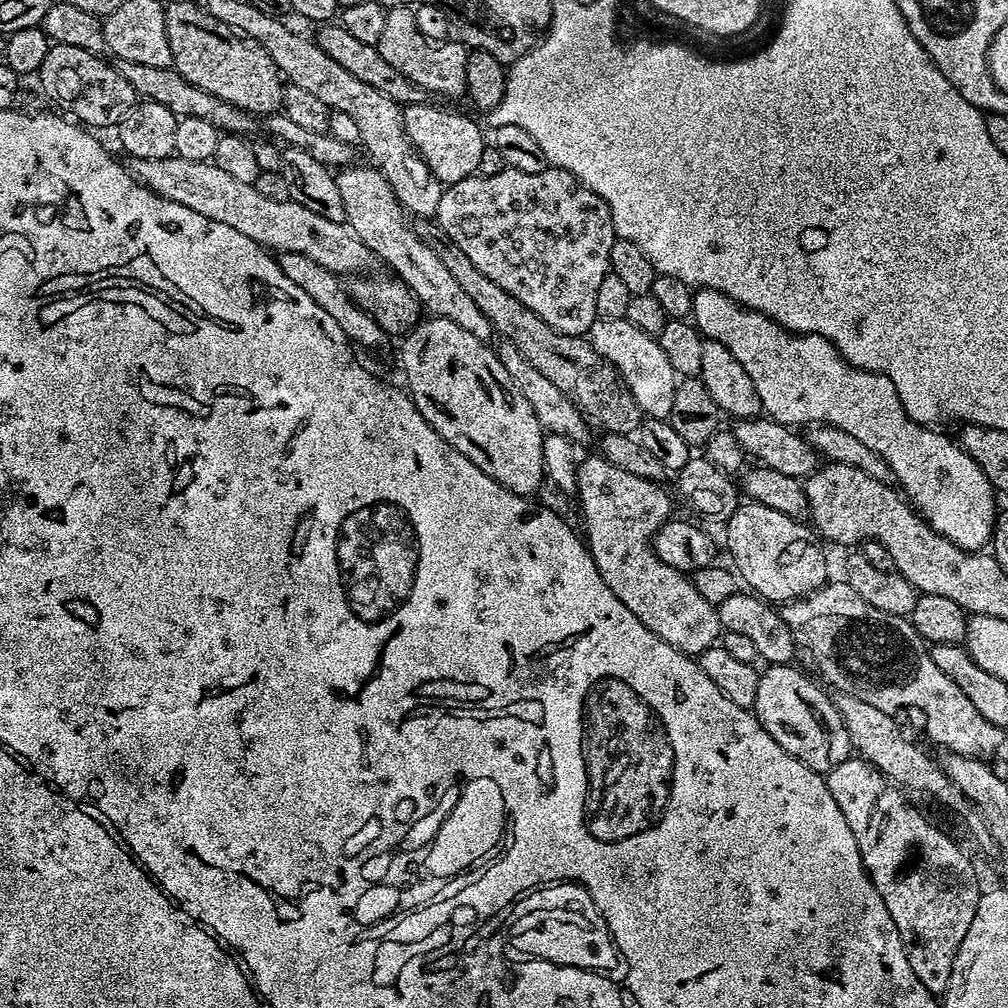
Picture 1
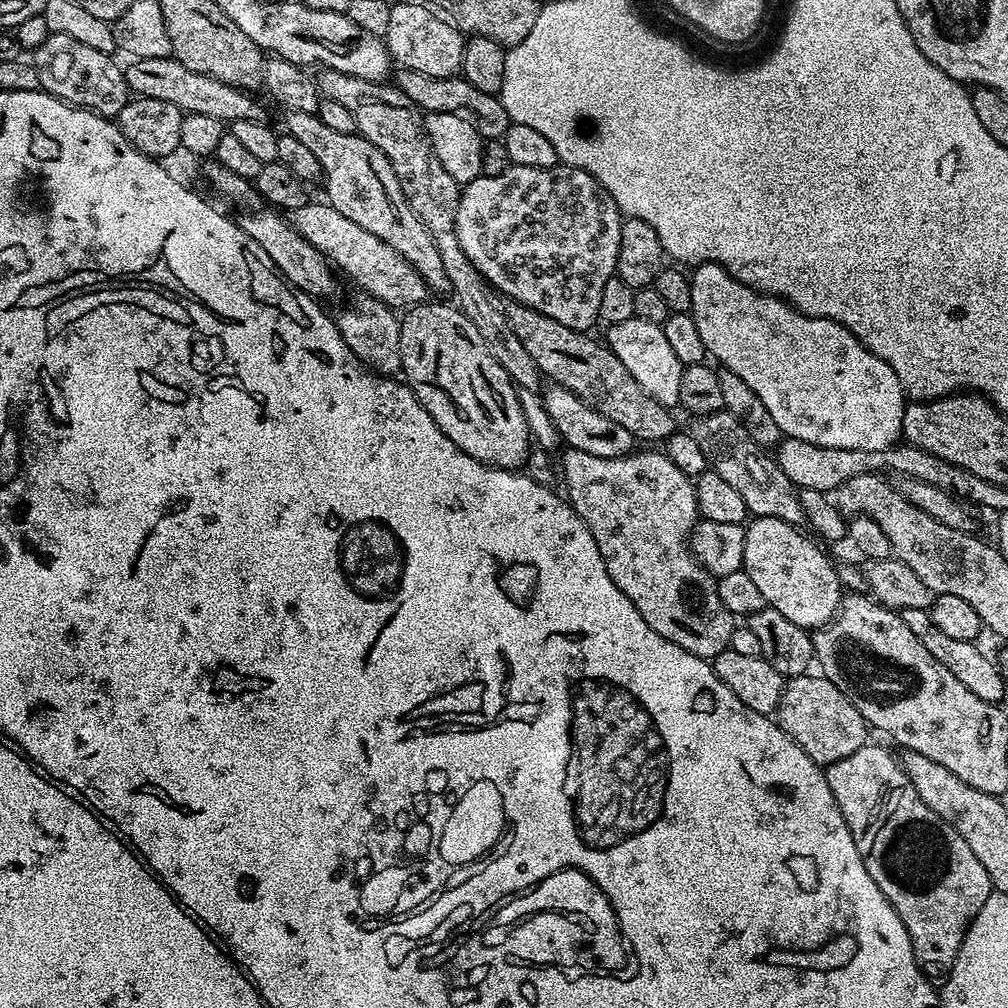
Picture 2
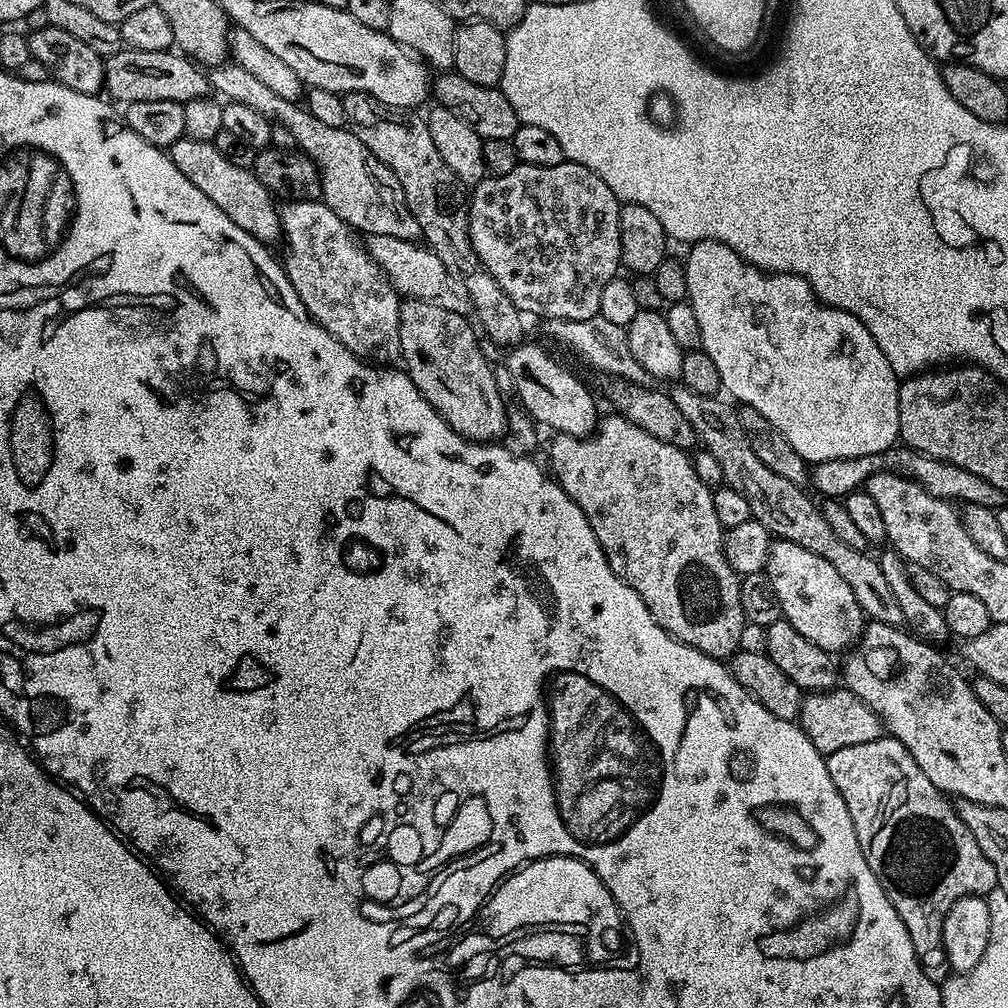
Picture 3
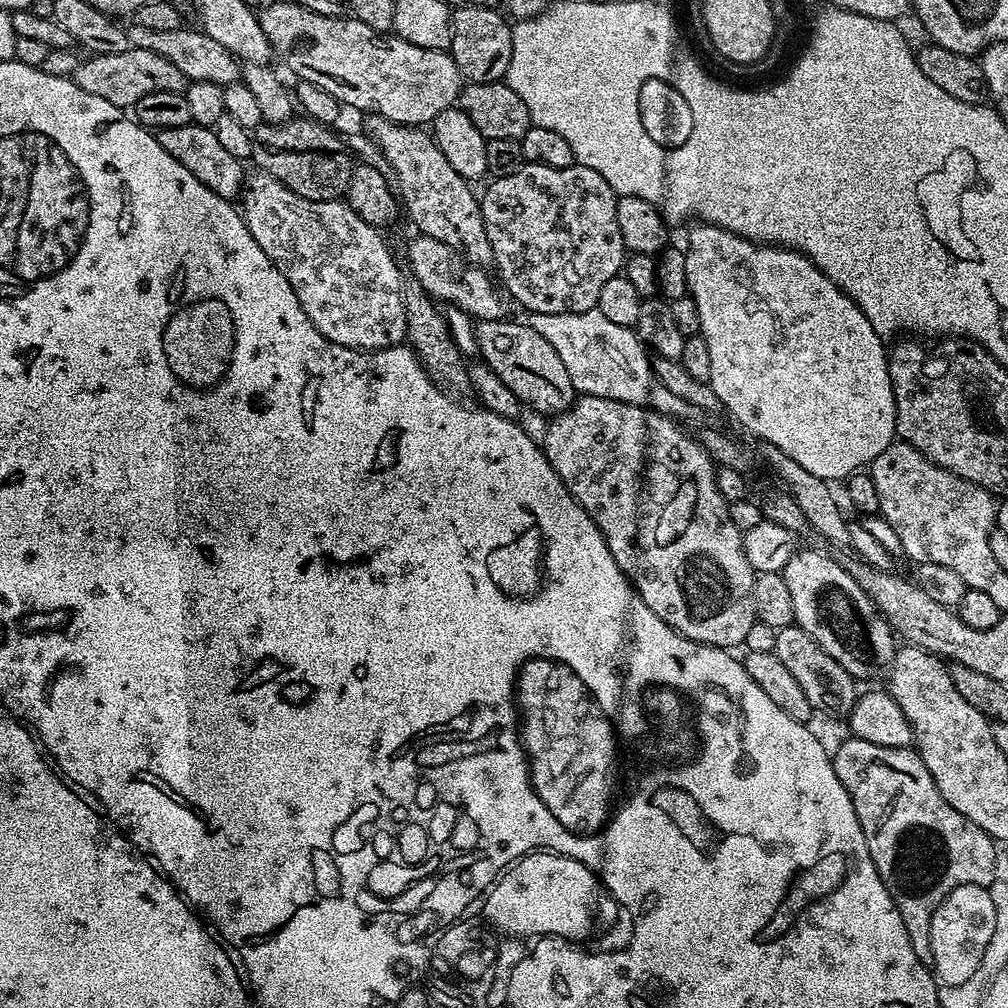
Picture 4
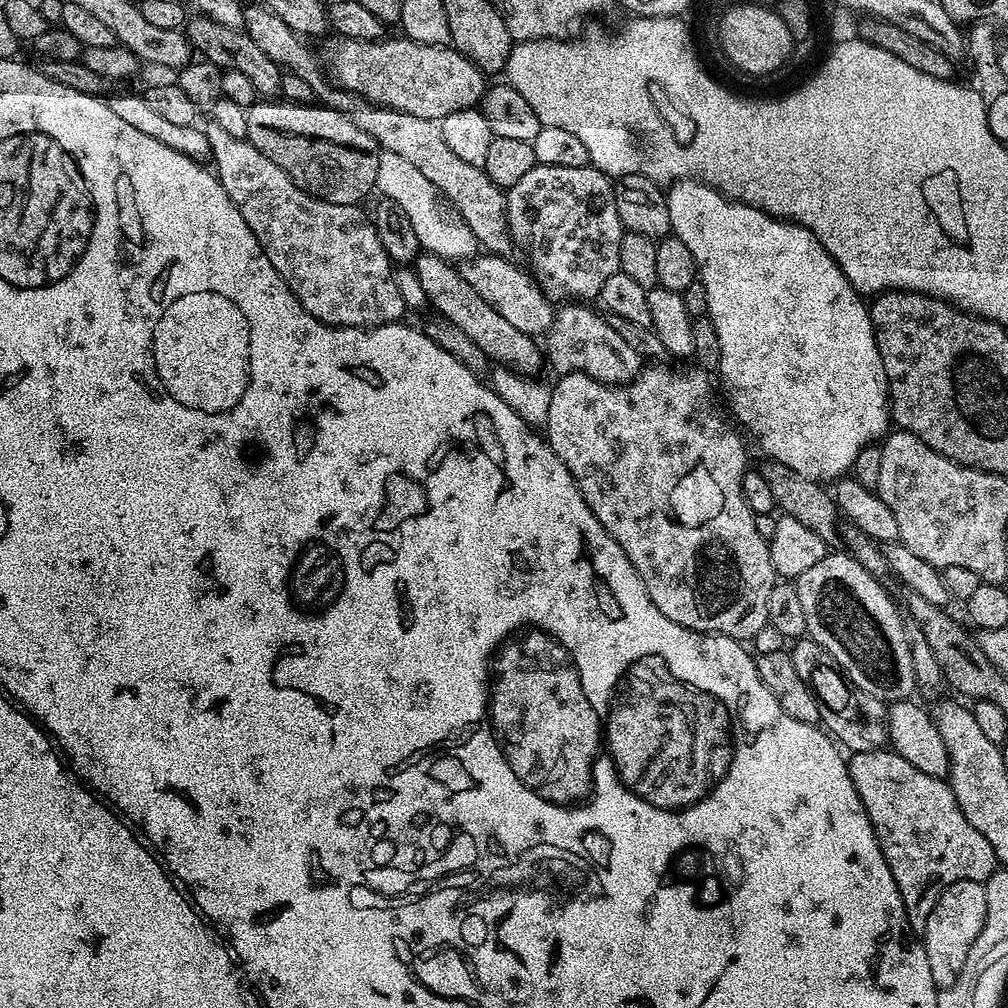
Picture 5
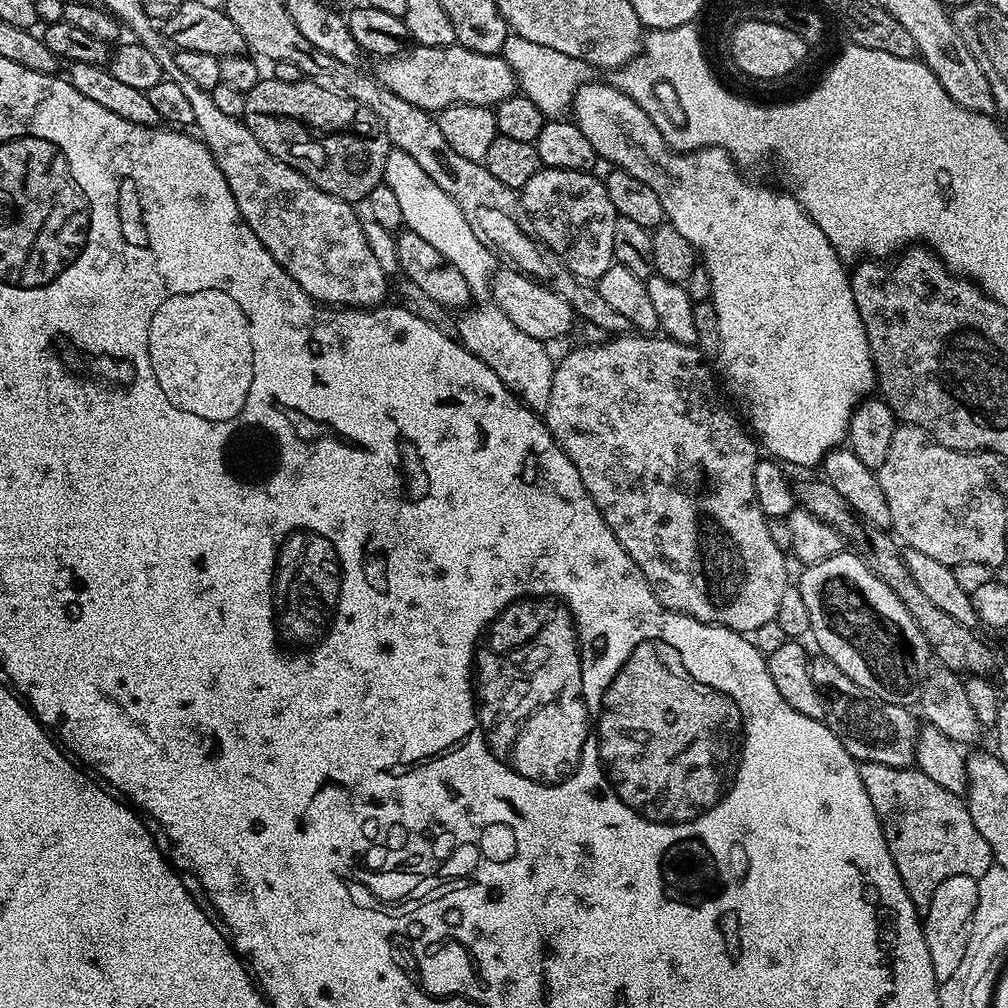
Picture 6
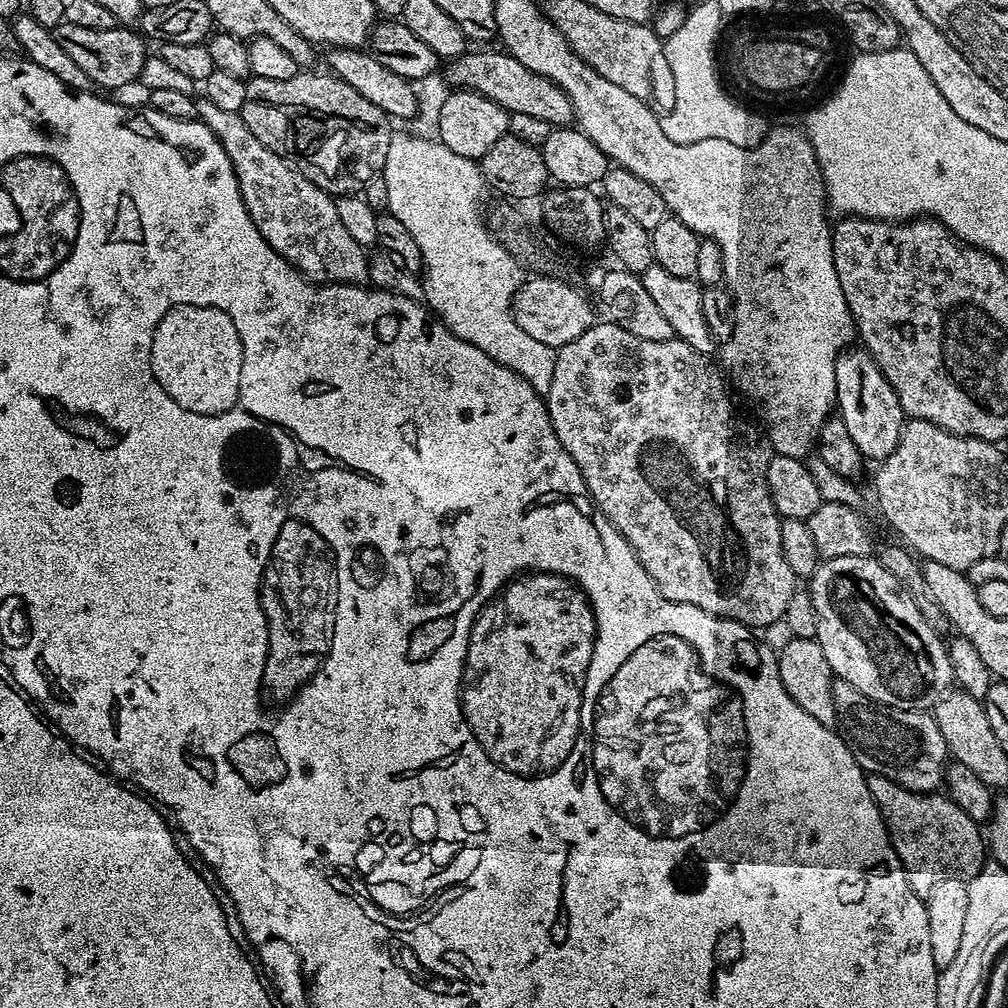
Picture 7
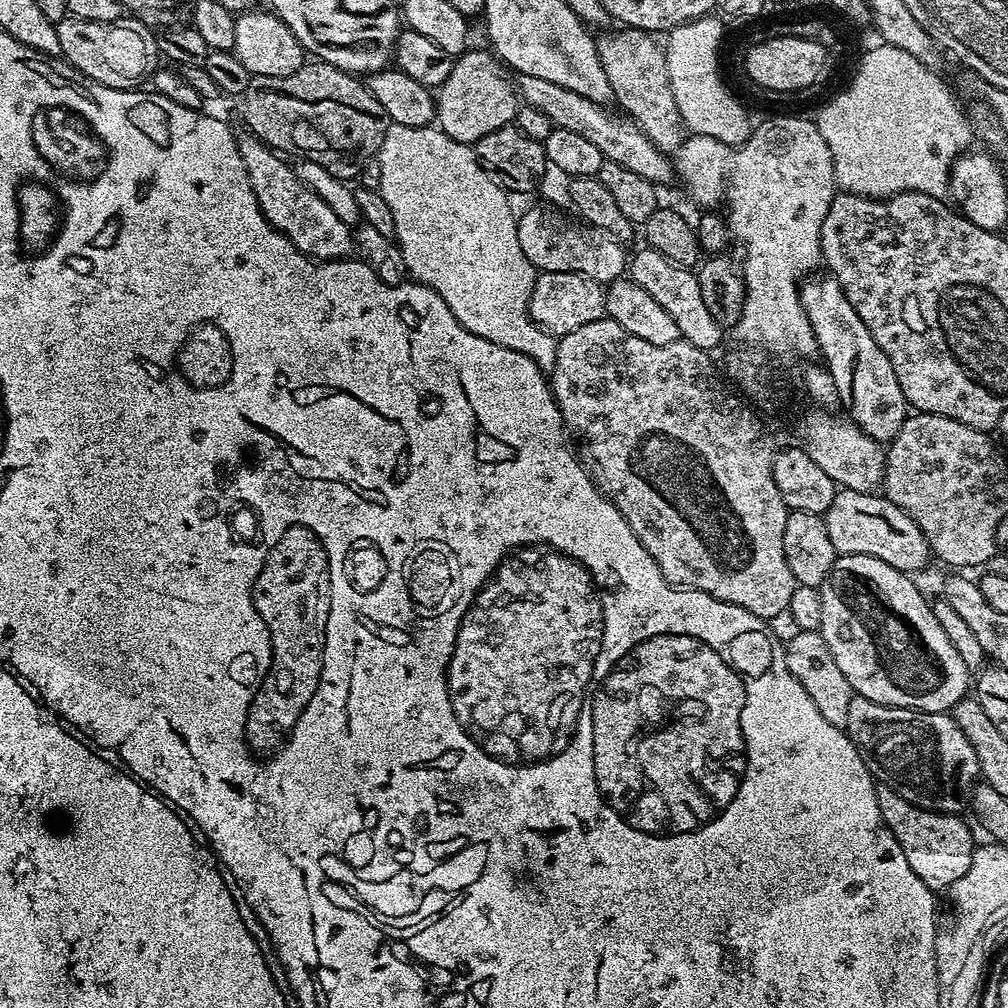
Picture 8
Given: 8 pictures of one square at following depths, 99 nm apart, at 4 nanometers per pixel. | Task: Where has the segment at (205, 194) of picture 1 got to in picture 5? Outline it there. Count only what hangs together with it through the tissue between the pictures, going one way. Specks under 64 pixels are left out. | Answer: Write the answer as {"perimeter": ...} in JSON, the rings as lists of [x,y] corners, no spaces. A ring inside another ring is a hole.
{"perimeter":[[[477,254],[463,261],[458,269],[462,278],[470,286],[474,286],[474,289],[478,290],[478,294],[493,307],[493,310],[506,318],[511,325],[522,330],[523,334],[535,338],[543,337],[552,326],[553,301],[523,267],[522,269],[515,268],[512,262],[511,259],[495,254]]]}

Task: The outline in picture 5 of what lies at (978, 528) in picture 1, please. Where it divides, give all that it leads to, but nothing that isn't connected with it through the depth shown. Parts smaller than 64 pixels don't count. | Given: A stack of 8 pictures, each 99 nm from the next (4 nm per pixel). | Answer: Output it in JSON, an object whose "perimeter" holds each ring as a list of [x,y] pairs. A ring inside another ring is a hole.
{"perimeter":[[[677,180],[671,186],[673,188],[669,187],[666,195],[670,206],[672,232],[678,238],[682,238],[682,242],[686,242],[686,247],[690,249],[690,254],[694,254],[698,279],[702,286],[706,286],[707,315],[714,322],[714,330],[718,330],[718,346],[722,346],[718,377],[720,376],[721,382],[724,383],[724,392],[728,395],[728,404],[732,407],[733,414],[756,435],[765,457],[782,462],[790,466],[790,470],[817,482],[832,482],[843,477],[847,473],[844,471],[847,468],[849,471],[855,465],[862,449],[875,445],[890,428],[888,379],[884,373],[882,358],[878,354],[878,342],[869,305],[846,278],[846,274],[842,274],[834,258],[830,258],[822,242],[814,238],[809,228],[794,224],[791,220],[771,216],[761,208],[752,208],[738,200],[730,200],[698,180]]]}

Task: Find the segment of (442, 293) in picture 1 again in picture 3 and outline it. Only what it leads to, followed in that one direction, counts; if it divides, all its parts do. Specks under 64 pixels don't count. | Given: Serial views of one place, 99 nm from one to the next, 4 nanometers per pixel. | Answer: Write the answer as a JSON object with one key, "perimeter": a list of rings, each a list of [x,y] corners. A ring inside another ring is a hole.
{"perimeter":[[[234,62],[215,65],[207,73],[211,91],[225,101],[243,102],[246,106],[258,110],[267,120],[281,124],[294,134],[296,148],[308,156],[322,173],[320,195],[322,203],[330,206],[342,222],[346,222],[357,233],[373,236],[390,234],[390,238],[419,241],[420,227],[410,214],[402,186],[398,178],[364,143],[347,127],[326,126],[295,100],[278,98],[274,90],[269,90],[254,74],[242,70]]]}

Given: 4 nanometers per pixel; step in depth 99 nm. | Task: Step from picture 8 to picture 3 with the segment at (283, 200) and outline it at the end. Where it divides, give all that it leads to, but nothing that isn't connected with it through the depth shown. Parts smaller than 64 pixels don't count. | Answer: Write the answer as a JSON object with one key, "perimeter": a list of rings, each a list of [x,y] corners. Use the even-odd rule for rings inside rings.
{"perimeter":[[[290,200],[279,209],[284,256],[284,273],[290,278],[302,306],[346,350],[365,362],[392,366],[401,359],[399,344],[399,308],[402,297],[388,281],[388,275],[374,262],[361,237],[349,224],[342,222],[330,206],[320,200]]]}

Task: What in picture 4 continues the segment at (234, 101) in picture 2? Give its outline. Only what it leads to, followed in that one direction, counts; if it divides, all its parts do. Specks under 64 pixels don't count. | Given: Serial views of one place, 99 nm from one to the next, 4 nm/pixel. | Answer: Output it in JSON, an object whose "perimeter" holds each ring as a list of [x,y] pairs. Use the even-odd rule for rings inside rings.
{"perimeter":[[[129,46],[122,54],[95,54],[81,59],[71,79],[86,94],[94,94],[94,98],[103,98],[110,106],[118,106],[125,110],[135,109],[136,103],[146,94],[159,92],[183,92],[190,81],[174,66],[174,62],[166,62],[162,54],[154,54],[150,50]]]}

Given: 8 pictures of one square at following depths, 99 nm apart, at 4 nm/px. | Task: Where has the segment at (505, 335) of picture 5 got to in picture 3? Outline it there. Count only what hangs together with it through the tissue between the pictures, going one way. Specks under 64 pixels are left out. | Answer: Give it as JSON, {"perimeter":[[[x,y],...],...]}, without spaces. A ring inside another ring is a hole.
{"perimeter":[[[522,342],[515,345],[509,351],[511,352],[509,356],[505,357],[504,360],[510,374],[512,374],[515,395],[518,394],[520,396],[519,405],[532,417],[537,425],[542,424],[559,435],[576,437],[591,435],[595,431],[597,424],[599,424],[600,413],[598,414],[596,402],[587,386],[574,373],[550,356],[542,347],[528,343]]]}

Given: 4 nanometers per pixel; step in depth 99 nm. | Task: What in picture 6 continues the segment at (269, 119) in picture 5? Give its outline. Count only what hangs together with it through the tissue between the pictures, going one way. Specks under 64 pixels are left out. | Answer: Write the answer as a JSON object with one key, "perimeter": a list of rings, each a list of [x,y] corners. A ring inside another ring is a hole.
{"perimeter":[[[261,78],[254,86],[254,90],[246,93],[246,110],[242,117],[244,124],[250,130],[250,134],[254,134],[254,138],[258,138],[258,142],[270,154],[274,154],[274,158],[278,158],[282,162],[286,162],[295,172],[302,173],[306,179],[314,186],[318,186],[326,194],[338,197],[339,200],[349,202],[367,201],[371,191],[382,183],[384,179],[384,171],[386,170],[386,158],[390,151],[388,143],[388,135],[382,133],[382,140],[370,140],[368,148],[364,148],[366,152],[362,154],[362,158],[366,160],[356,160],[354,164],[354,174],[350,176],[332,176],[332,172],[326,172],[326,160],[316,160],[316,148],[302,148],[302,146],[267,146],[268,142],[276,142],[272,140],[270,132],[258,130],[258,120],[254,120],[254,116],[258,112],[286,112],[286,114],[302,114],[312,118],[312,122],[320,124],[320,126],[336,126],[336,110],[362,110],[362,104],[354,102],[350,98],[346,98],[342,94],[334,94],[334,90],[325,90],[322,86],[318,86],[318,82],[301,78],[298,82],[282,82],[275,78]]]}

